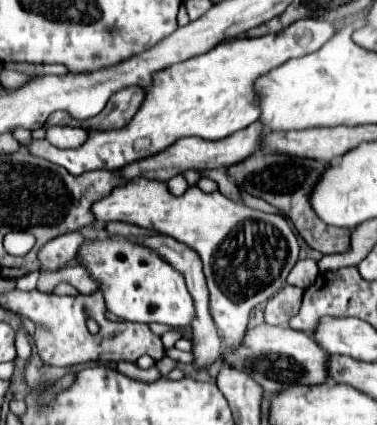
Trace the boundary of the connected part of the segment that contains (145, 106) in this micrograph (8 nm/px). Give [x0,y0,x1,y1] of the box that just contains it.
[22,19,336,175]

